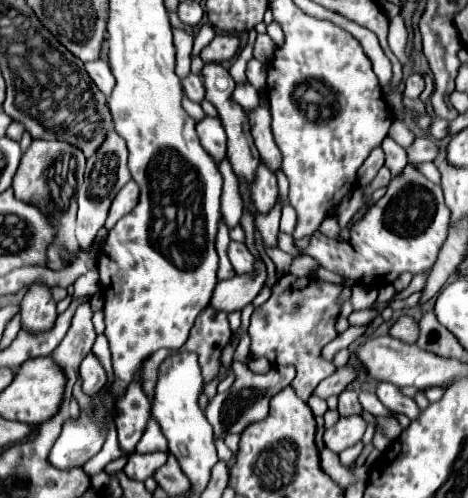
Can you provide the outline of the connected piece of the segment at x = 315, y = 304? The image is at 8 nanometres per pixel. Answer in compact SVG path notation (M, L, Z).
M288 272L272 284L270 298L252 312L248 328L252 340L250 356L266 358L270 364L294 364L298 374L291 386L302 400L308 400L318 382L322 382L336 370L332 362L320 358L320 350L338 336L336 318L340 314L340 294L340 284L306 276L298 278Z

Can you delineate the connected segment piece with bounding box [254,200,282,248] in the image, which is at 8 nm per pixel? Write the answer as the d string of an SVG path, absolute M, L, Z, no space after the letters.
M278 200L274 204L274 208L266 214L258 214L254 218L266 248L276 248L276 234L278 234L278 224L280 224L280 216L282 216L282 200Z

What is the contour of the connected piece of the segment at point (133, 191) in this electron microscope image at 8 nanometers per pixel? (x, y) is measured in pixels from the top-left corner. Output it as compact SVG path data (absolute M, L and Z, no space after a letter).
M130 180L114 198L112 206L110 206L110 214L108 214L108 220L104 224L106 230L112 230L114 224L124 216L128 214L134 206L138 204L138 184L134 180Z

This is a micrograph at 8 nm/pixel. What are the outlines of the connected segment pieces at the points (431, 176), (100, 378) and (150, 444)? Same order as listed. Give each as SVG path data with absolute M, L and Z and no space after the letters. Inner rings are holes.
M432 162L420 163L417 168L432 182L440 184L441 176L440 172Z
M90 352L82 360L82 364L80 364L80 376L82 376L82 390L88 396L96 394L104 386L106 372L104 372L104 368L102 368L102 364L100 364L100 360L98 360L98 356L94 352Z
M150 420L142 440L138 442L136 446L136 452L156 452L156 450L168 450L168 444L166 444L166 438L160 434L160 428L154 420Z

